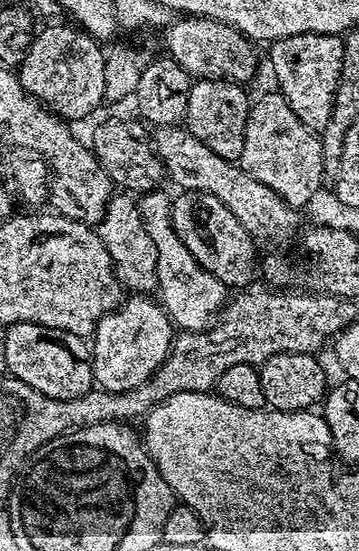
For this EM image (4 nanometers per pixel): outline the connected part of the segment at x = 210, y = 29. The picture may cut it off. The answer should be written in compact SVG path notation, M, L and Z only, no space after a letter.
M184 16L173 19L162 33L164 44L168 47L165 48L167 55L193 78L231 80L233 84L244 86L256 72L257 45L238 30L222 22L201 16Z

